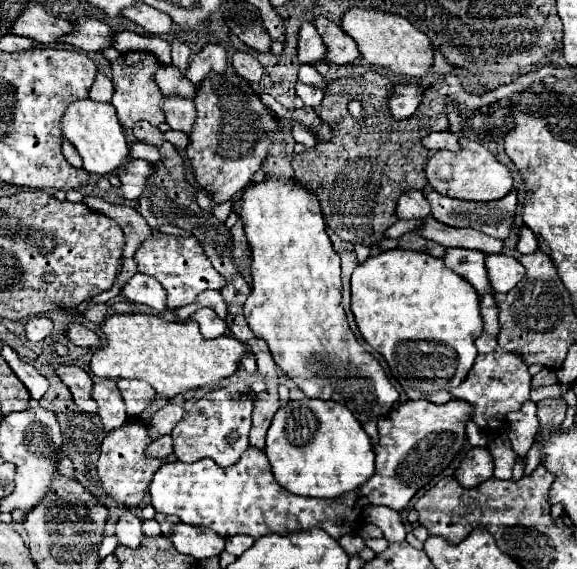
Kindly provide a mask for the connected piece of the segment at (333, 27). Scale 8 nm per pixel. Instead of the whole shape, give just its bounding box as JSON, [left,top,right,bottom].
[313,16,359,66]

